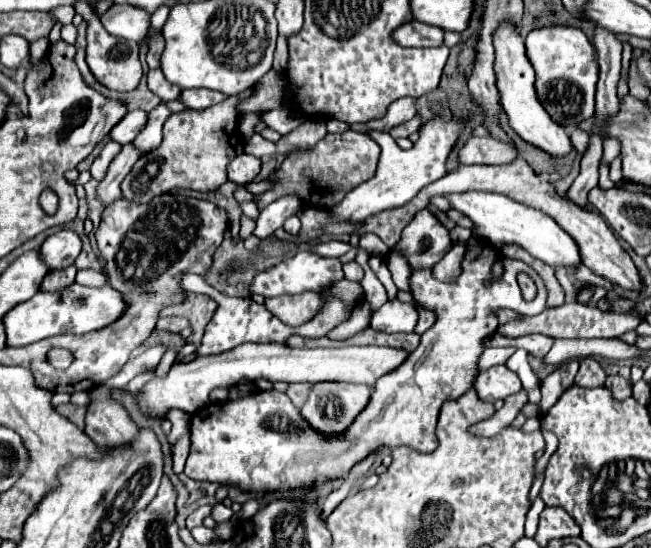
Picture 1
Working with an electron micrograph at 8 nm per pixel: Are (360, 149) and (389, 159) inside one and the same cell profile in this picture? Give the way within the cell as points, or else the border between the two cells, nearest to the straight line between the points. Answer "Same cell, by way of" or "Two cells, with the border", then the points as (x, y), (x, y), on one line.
Two cells, with the border (327, 209), (334, 207), (350, 190), (359, 186), (359, 183), (370, 180), (376, 174), (380, 149), (377, 142), (367, 133)

